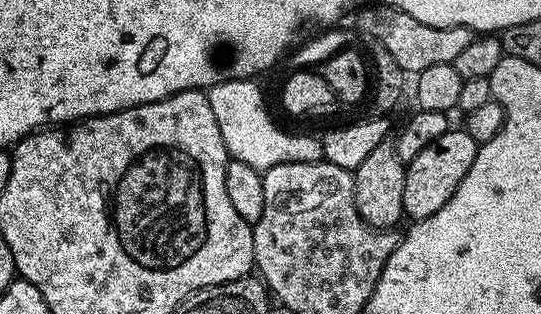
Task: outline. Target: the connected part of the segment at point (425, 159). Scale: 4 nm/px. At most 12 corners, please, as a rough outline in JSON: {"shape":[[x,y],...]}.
{"shape":[[452,128],[406,163],[403,215],[444,208],[478,155]]}

